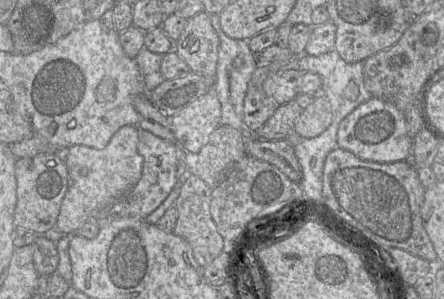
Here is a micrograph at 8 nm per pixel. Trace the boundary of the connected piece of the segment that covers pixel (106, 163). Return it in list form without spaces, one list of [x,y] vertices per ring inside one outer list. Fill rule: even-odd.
[[[123,126],[112,136],[107,146],[103,149],[95,149],[85,145],[74,145],[65,152],[54,153],[64,157],[69,175],[69,185],[62,200],[55,224],[58,230],[64,234],[76,234],[77,229],[85,221],[98,216],[137,184],[141,178],[143,166],[143,157],[138,152],[138,131],[138,126]]]

